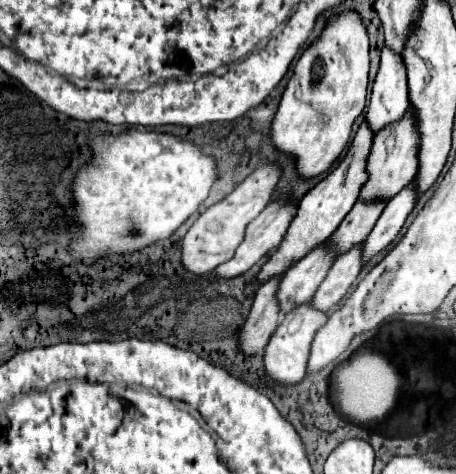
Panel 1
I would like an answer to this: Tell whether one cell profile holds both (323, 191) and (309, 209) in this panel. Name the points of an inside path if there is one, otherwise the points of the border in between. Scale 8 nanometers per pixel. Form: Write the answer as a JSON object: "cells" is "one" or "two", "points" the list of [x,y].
{"cells":"one","points":[[315,200]]}

